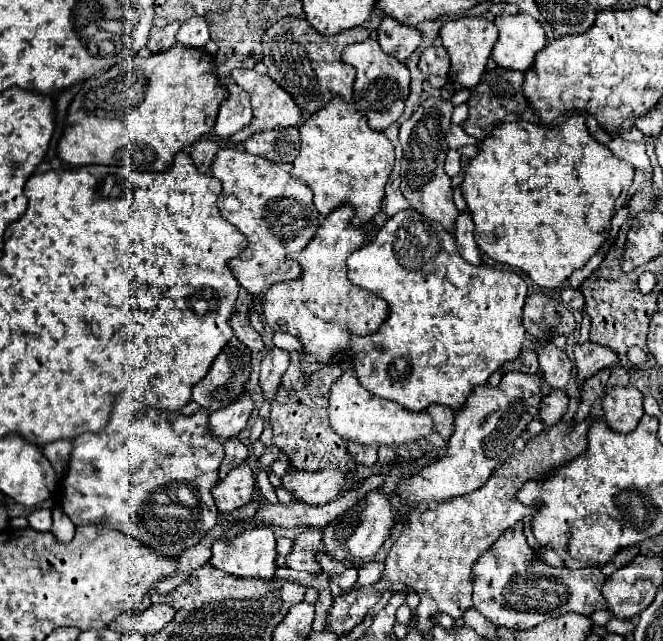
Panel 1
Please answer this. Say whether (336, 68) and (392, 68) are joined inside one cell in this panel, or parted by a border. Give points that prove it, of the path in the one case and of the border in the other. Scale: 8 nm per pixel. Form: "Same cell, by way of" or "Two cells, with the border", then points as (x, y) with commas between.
Two cells, with the border (351, 102), (355, 83), (355, 69), (342, 59), (342, 53), (347, 46), (365, 41), (371, 36)

